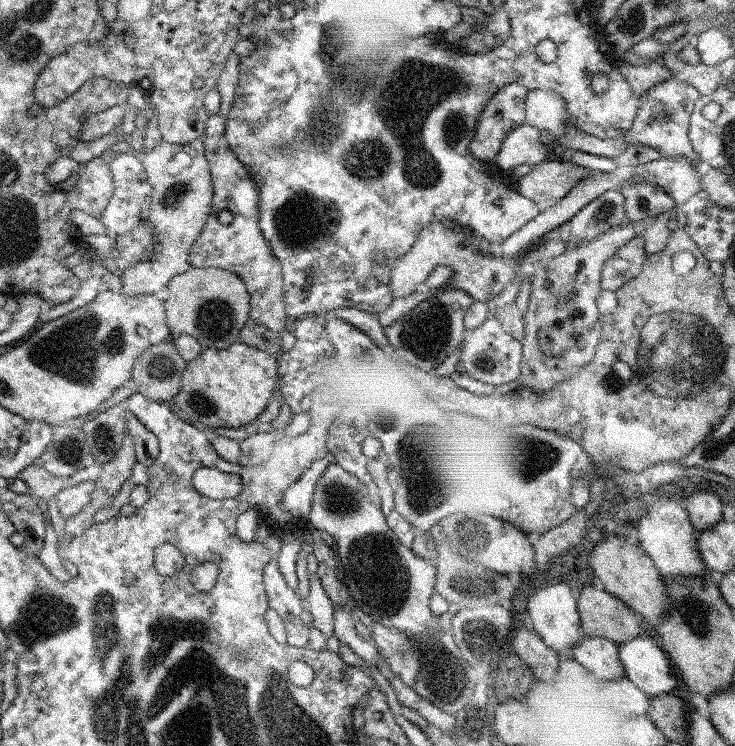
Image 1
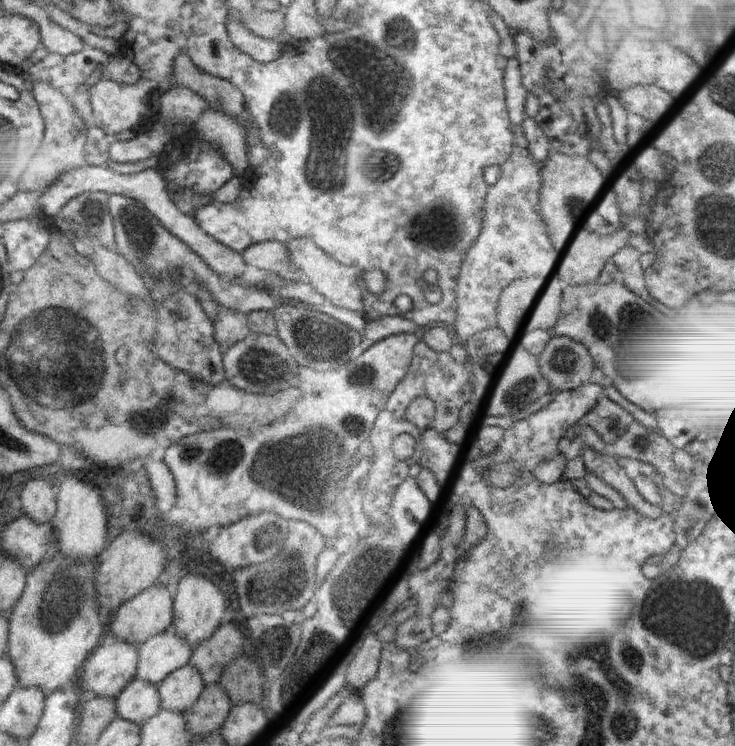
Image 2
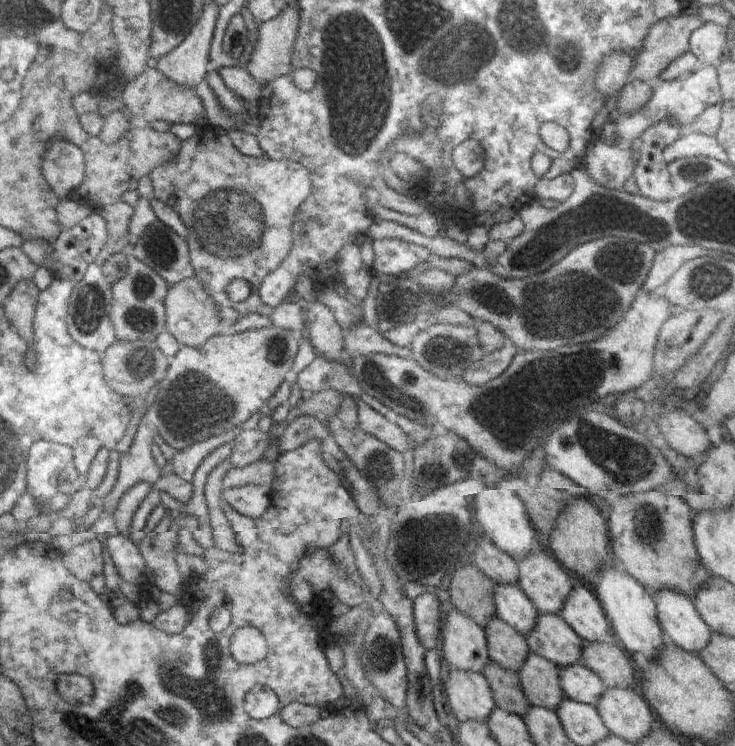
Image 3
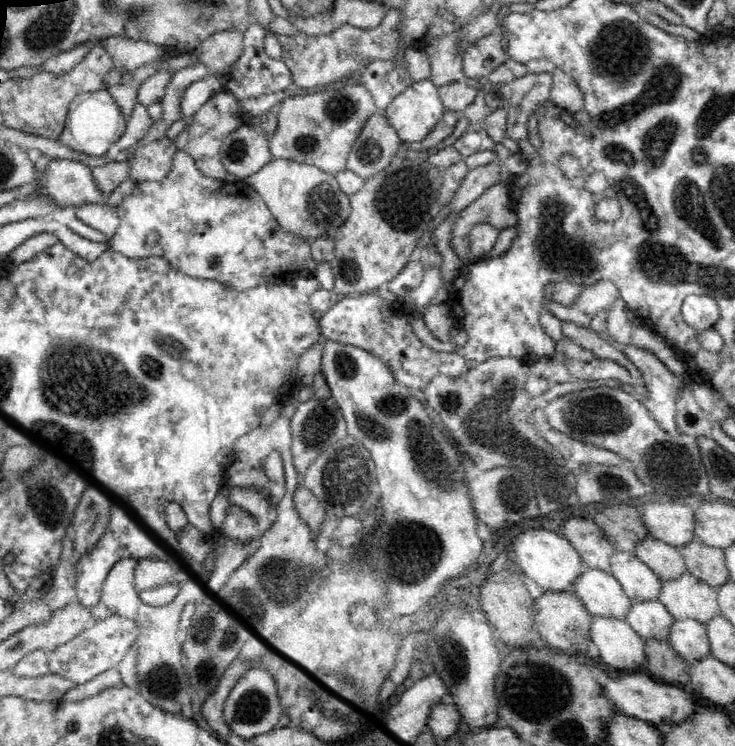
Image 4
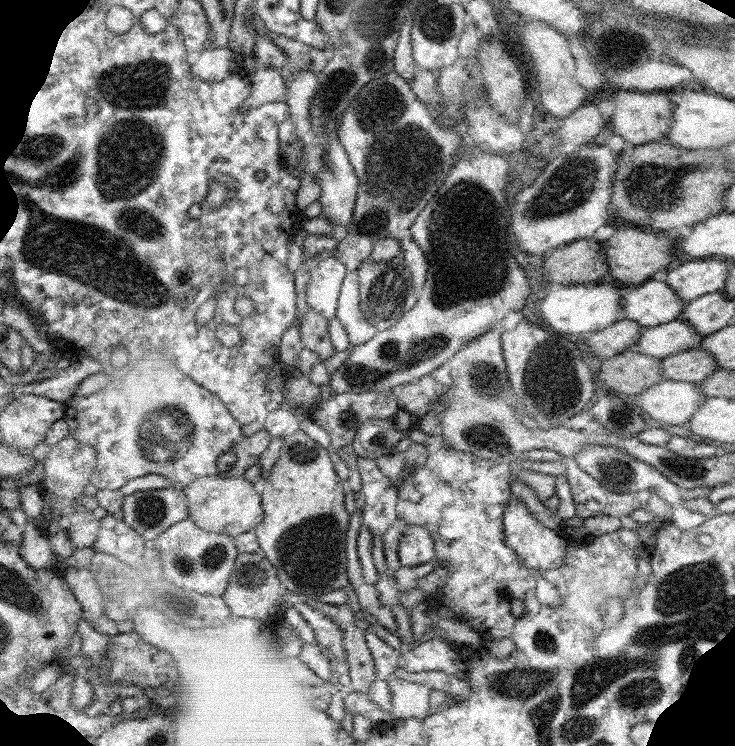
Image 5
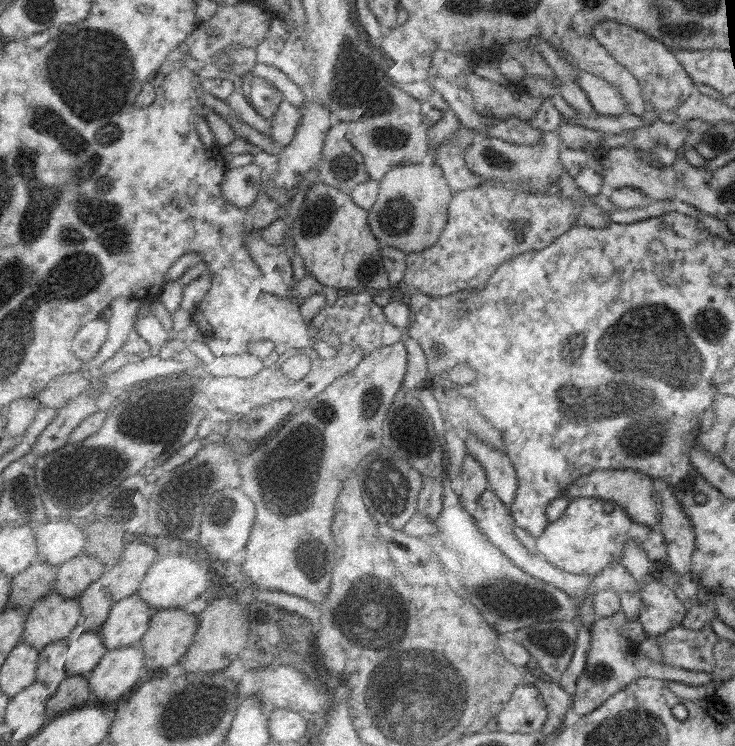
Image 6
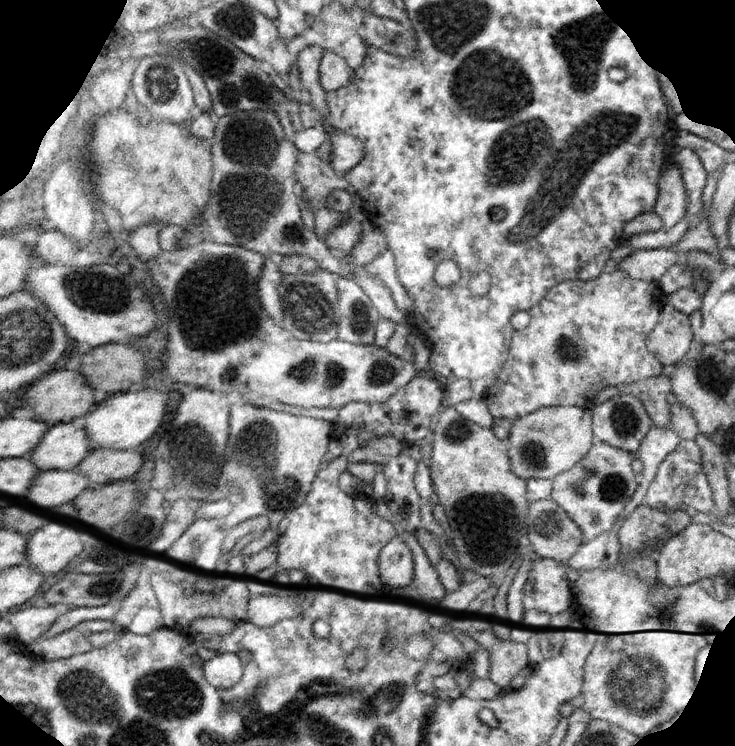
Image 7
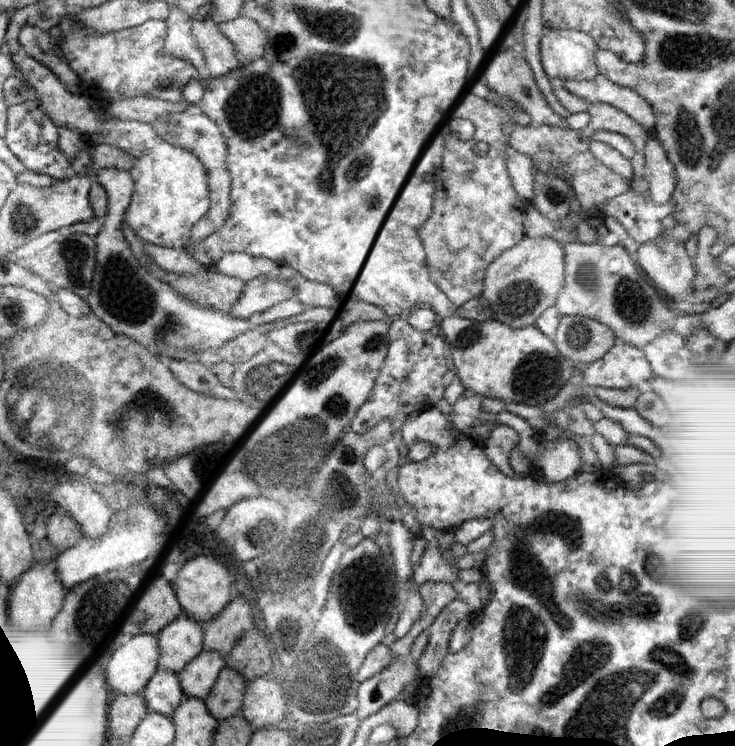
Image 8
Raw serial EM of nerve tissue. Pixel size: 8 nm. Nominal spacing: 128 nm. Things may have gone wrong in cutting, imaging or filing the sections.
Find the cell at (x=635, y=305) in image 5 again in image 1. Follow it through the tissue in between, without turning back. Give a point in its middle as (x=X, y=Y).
(x=599, y=656)

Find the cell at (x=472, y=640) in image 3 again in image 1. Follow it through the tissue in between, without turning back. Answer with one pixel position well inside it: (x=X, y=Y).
(x=513, y=723)

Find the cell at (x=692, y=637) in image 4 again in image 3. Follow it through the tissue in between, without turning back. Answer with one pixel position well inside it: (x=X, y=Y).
(x=578, y=683)

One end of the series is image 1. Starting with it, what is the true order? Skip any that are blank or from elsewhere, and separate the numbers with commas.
1, 2, 6, 8, 4, 7, 5, 3

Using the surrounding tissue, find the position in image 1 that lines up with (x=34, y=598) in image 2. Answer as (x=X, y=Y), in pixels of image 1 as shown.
(x=711, y=591)

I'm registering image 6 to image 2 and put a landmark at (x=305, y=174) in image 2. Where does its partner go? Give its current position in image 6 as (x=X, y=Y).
(x=574, y=429)

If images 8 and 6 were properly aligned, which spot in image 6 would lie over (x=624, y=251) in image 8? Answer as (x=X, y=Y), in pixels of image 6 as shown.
(x=414, y=98)

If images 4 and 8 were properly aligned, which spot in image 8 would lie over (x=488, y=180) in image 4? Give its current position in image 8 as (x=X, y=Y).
(x=575, y=456)

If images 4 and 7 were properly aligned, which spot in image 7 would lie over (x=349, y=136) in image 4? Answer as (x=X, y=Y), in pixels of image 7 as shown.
(x=568, y=515)

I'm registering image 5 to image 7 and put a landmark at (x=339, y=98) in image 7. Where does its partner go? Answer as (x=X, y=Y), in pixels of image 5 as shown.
(x=277, y=106)

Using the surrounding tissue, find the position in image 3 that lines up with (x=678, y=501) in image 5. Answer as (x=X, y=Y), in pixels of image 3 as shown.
(x=387, y=709)

